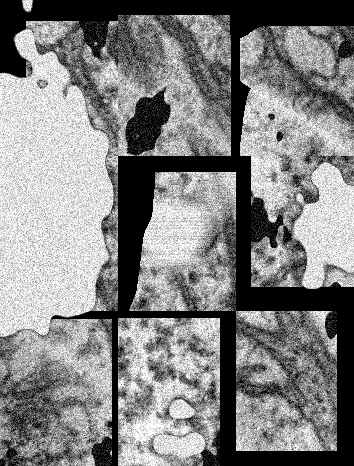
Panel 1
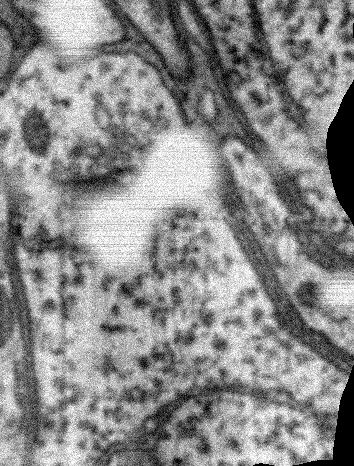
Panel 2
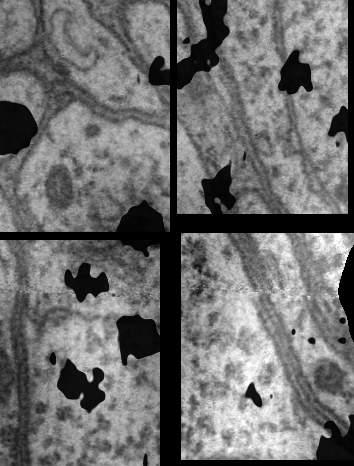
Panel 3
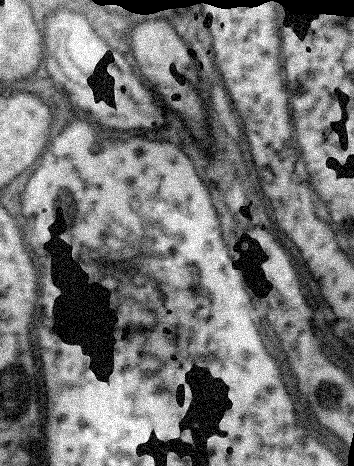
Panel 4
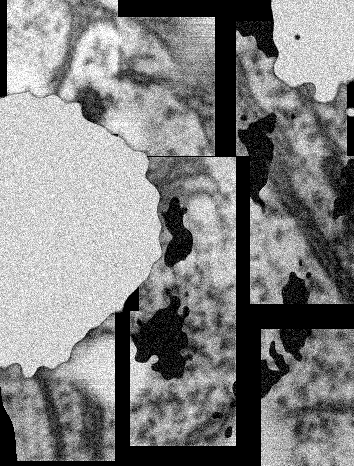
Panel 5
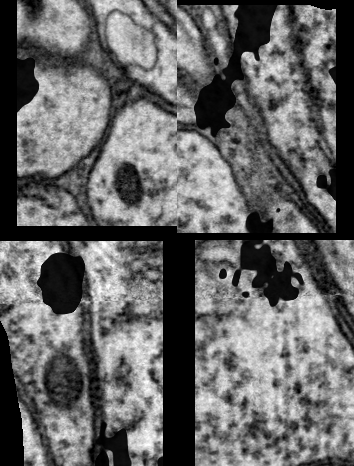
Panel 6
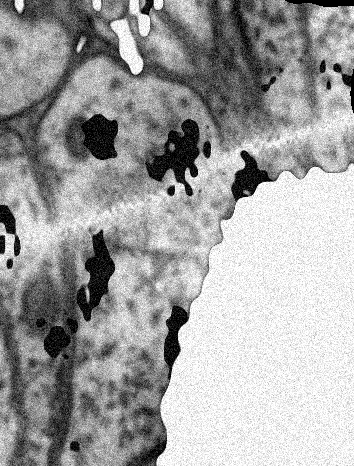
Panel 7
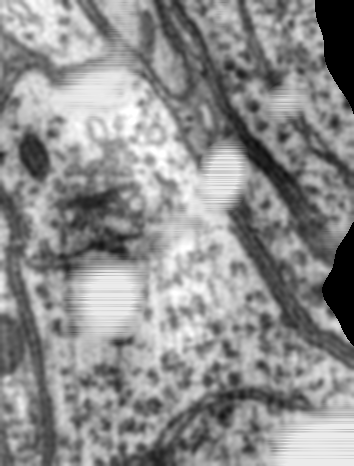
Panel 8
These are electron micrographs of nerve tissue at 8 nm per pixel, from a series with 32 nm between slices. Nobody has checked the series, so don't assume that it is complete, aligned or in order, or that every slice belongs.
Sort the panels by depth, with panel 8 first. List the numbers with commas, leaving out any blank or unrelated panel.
8, 2, 4, 3, 7, 6, 1, 5

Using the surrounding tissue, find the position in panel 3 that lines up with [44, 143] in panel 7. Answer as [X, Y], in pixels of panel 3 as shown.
[24, 192]

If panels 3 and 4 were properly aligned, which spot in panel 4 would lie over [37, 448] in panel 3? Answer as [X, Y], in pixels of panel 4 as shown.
[57, 458]

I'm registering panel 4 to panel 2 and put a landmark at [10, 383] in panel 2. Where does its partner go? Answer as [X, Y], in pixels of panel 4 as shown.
[23, 462]

